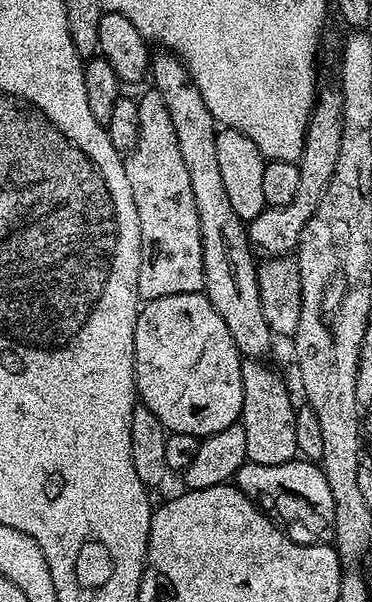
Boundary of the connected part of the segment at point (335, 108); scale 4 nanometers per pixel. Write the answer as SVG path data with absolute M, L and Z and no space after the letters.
M331 86L318 93L315 101L315 110L311 113L311 118L307 123L307 134L303 143L303 152L297 161L299 165L299 189L297 195L294 196L293 202L289 202L289 206L277 206L276 208L264 208L262 214L257 218L253 218L247 224L247 239L251 241L256 249L259 248L264 253L264 257L286 256L294 253L299 246L299 239L305 230L305 226L309 222L309 218L313 218L313 210L317 210L317 206L321 202L321 198L325 194L325 190L329 186L329 182L333 178L333 174L337 170L337 153L341 151L341 134L343 133L343 93L338 87Z

